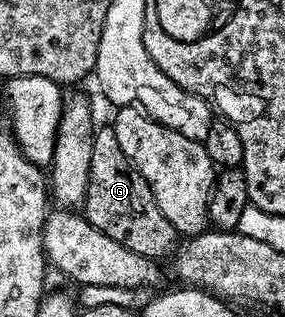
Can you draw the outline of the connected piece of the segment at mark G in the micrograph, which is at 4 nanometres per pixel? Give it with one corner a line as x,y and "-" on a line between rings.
110,126
99,127
94,133
84,215
96,230
104,230
108,238
120,242
120,246
128,246
128,250
136,250
136,254
169,257
180,244
180,234
172,222
160,214
160,206
156,206
148,182
130,164
124,150
120,150
120,142
116,142
116,134

